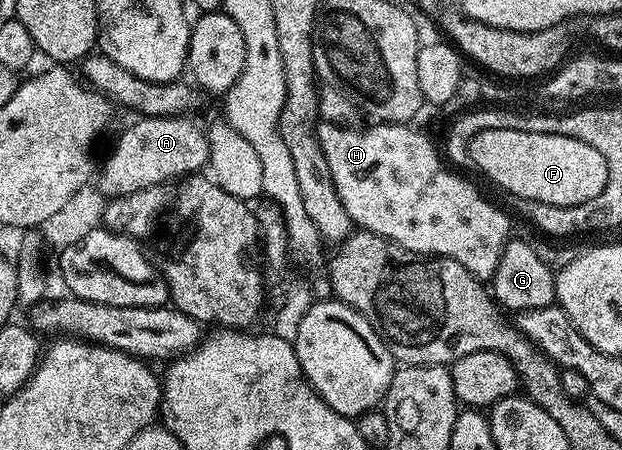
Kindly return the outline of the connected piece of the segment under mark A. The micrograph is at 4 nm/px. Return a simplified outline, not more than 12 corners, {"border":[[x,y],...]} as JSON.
{"border":[[196,115],[140,117],[99,166],[111,199],[196,175]]}

